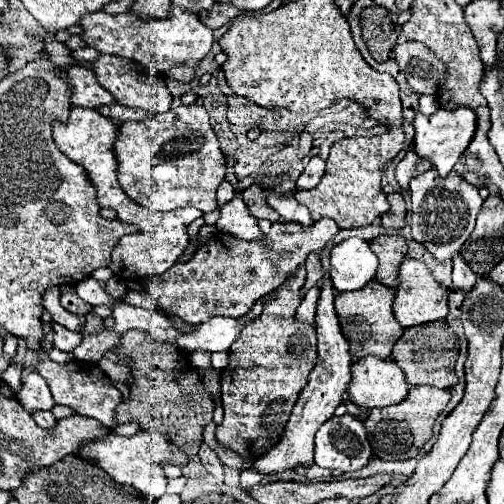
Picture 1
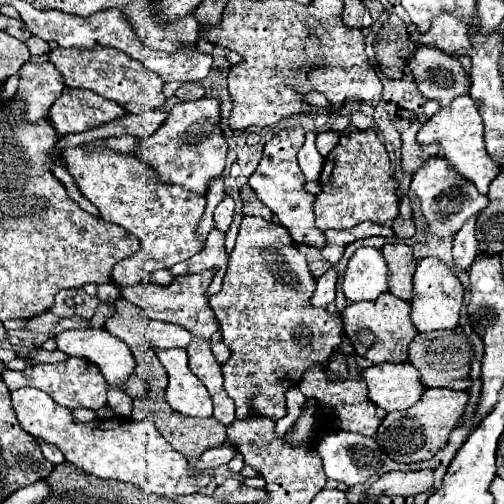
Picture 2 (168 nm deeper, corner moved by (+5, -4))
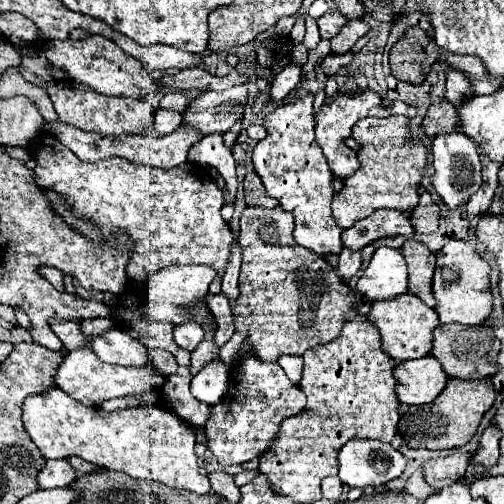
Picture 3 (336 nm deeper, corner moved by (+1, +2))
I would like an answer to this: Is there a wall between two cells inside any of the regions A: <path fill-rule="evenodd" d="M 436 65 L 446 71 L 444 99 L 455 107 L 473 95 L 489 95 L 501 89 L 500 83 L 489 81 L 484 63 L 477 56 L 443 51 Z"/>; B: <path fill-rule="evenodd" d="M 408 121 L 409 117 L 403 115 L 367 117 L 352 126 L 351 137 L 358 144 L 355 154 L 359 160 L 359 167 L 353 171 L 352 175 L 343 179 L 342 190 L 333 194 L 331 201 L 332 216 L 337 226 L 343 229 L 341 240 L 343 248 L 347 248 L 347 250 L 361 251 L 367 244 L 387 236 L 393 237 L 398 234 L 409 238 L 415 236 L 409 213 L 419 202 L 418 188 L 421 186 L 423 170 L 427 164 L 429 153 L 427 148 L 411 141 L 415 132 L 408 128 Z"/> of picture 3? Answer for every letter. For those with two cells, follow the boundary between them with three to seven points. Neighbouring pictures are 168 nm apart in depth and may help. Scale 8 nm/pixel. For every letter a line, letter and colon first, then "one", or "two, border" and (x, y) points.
A: two, border (446, 71), (455, 69), (460, 72), (467, 79), (473, 94)
B: two, border (408, 213), (406, 211), (381, 207), (343, 229)

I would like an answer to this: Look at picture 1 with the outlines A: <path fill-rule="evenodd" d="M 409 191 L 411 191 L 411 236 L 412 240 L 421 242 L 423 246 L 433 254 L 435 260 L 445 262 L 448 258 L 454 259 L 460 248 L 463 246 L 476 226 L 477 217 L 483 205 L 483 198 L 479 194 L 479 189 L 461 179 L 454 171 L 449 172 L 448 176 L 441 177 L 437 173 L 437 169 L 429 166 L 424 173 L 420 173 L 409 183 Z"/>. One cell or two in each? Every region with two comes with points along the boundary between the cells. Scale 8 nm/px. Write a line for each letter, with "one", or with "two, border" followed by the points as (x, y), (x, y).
A: one

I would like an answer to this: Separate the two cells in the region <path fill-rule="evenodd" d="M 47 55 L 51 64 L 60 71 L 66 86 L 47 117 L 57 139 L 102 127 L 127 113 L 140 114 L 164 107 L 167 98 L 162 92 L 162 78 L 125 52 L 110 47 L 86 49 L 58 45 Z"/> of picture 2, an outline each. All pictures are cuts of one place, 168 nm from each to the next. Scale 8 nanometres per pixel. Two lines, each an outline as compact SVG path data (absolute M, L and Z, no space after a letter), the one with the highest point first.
M58 45L47 55L51 64L60 71L67 87L90 90L111 102L117 102L127 113L140 114L164 107L167 98L162 92L162 78L125 52L110 47L86 49Z
M67 86L51 107L47 120L56 131L57 139L102 127L127 114L117 102L90 90Z

